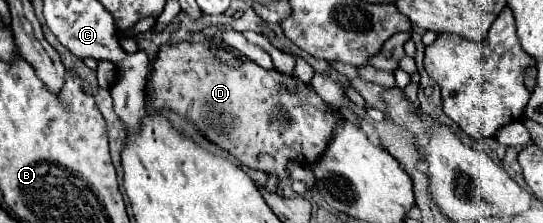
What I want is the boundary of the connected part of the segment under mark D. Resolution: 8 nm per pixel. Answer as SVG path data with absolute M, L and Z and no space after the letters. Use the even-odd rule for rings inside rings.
M209 37L203 41L179 41L173 45L163 45L153 59L153 67L147 75L145 85L145 105L159 113L161 109L171 109L183 117L187 117L197 131L209 139L211 143L219 145L221 149L229 151L235 159L239 159L243 165L265 171L269 175L277 175L277 179L289 179L287 163L297 161L301 165L313 165L321 159L323 151L327 149L327 143L331 141L335 129L343 121L351 121L353 125L361 123L359 115L345 117L341 115L341 109L335 109L327 105L309 85L305 85L301 79L293 75L283 75L275 69L263 69L251 59L247 59L241 51L227 45L225 41L217 37ZM215 49L231 51L235 57L239 57L239 65L223 65L215 57Z

